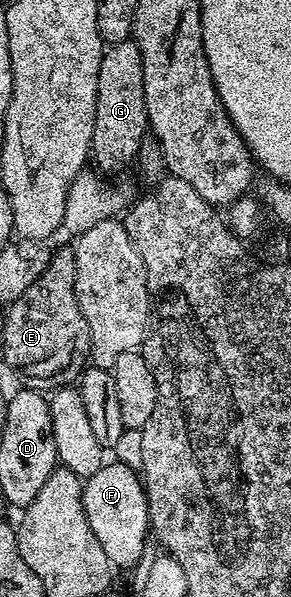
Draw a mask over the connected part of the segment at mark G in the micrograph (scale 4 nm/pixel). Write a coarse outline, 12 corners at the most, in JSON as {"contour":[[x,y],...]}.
{"contour":[[133,41],[100,61],[93,162],[118,171],[148,134]]}

